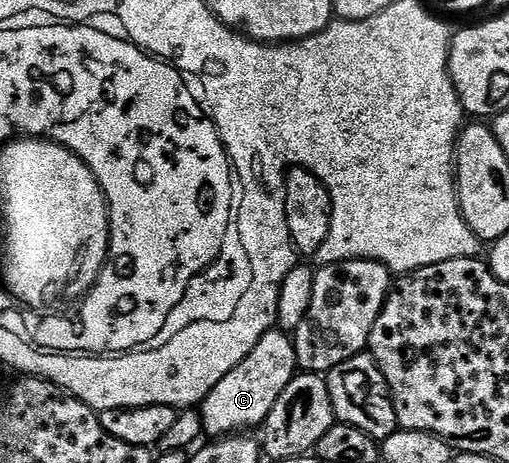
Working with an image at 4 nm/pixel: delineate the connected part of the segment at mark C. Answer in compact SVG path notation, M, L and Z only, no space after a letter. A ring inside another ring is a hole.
M281 329L264 333L264 337L256 341L256 349L252 349L252 353L248 353L248 357L244 357L244 361L240 361L240 365L236 365L236 369L232 369L232 373L228 373L224 381L220 381L220 385L216 385L216 389L212 389L208 397L204 397L200 405L203 432L210 437L230 437L235 433L249 432L251 430L249 427L261 428L266 422L272 405L276 405L280 393L288 389L288 385L299 371L293 338Z

